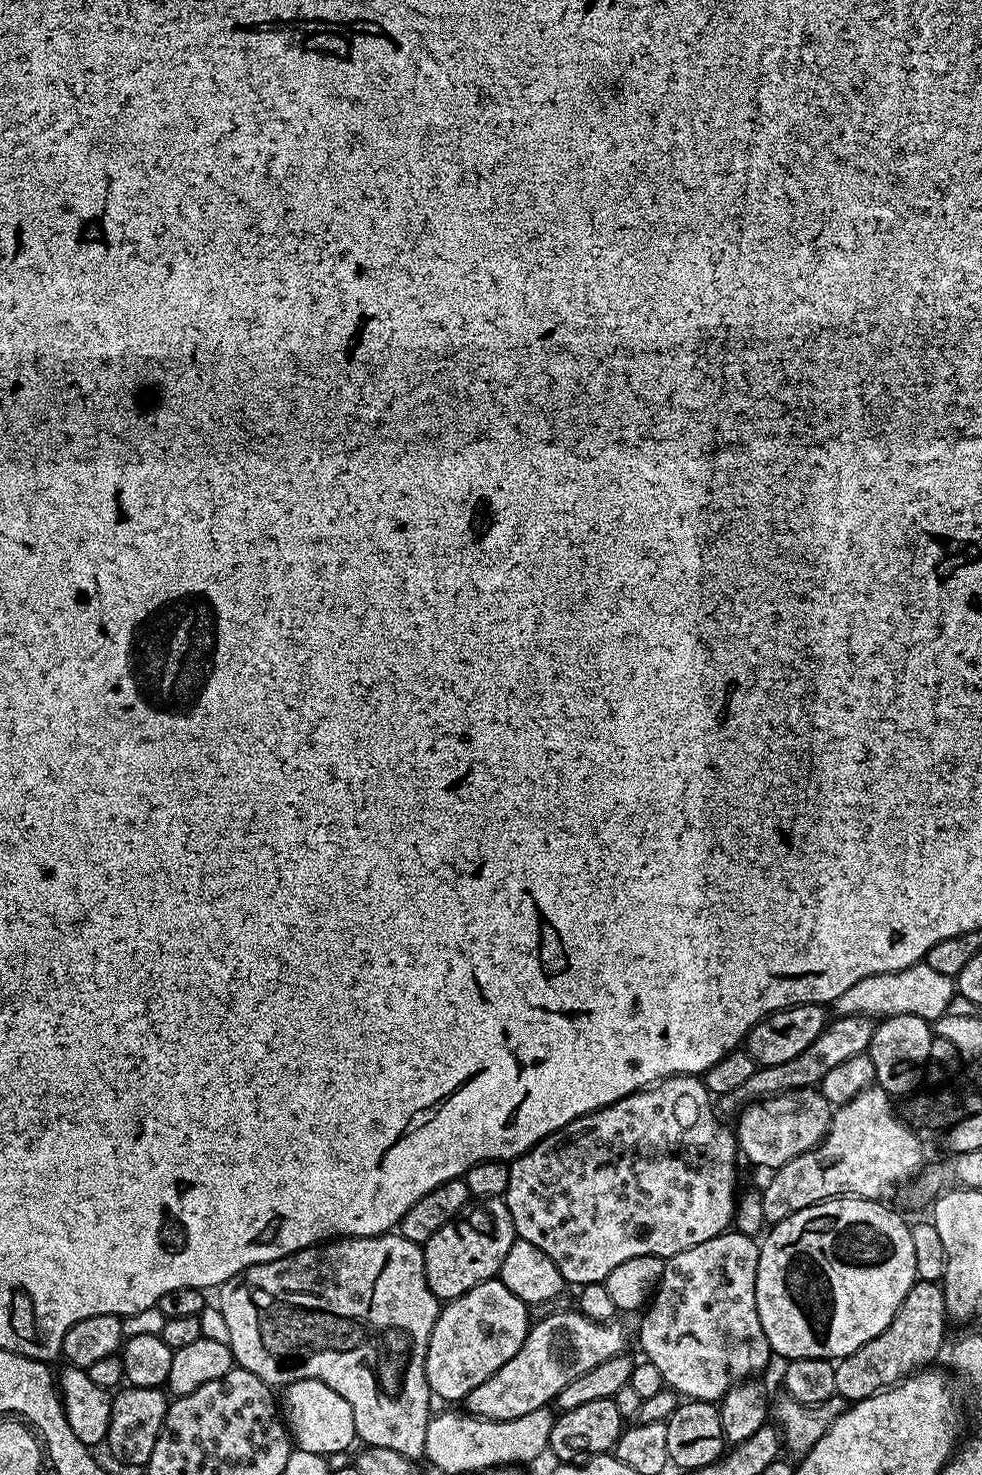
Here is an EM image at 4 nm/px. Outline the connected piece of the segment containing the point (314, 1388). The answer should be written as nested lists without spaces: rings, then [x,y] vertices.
[[[300,1379],[285,1385],[280,1409],[289,1437],[296,1448],[331,1457],[346,1451],[357,1439],[354,1412],[340,1394],[316,1379]]]

